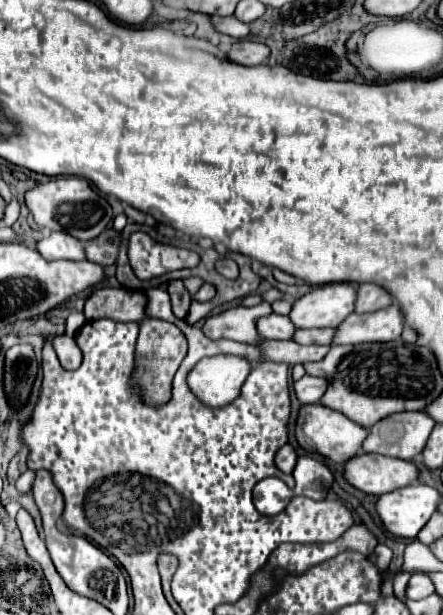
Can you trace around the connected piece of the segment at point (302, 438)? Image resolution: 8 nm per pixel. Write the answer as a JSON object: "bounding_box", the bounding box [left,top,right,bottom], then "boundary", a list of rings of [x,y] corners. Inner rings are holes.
{"bounding_box":[295,404,367,464],"boundary":[[[307,404],[299,408],[297,424],[295,424],[295,438],[297,438],[297,444],[307,452],[317,452],[337,464],[345,464],[351,456],[363,452],[361,442],[365,440],[365,436],[367,436],[365,428],[361,428],[359,424],[351,422],[341,412],[335,412],[323,404]]]}

